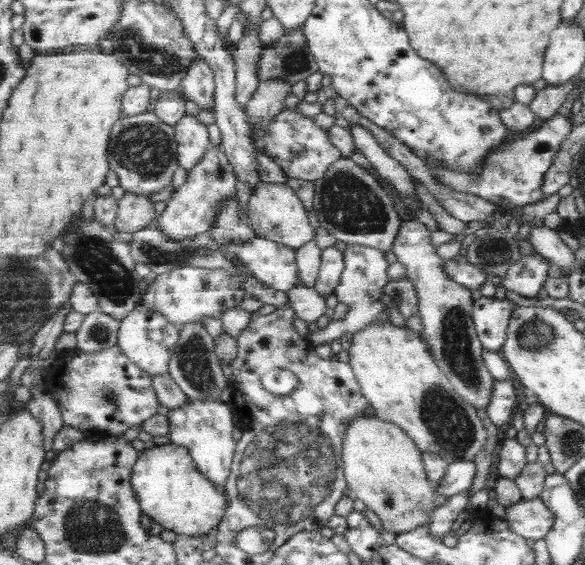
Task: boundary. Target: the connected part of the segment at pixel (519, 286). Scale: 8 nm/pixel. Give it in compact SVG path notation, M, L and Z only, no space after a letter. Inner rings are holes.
M540 254L534 256L523 256L521 260L510 267L510 271L503 277L502 285L508 290L518 293L522 297L536 299L538 294L544 290L544 284L550 279L549 258Z

